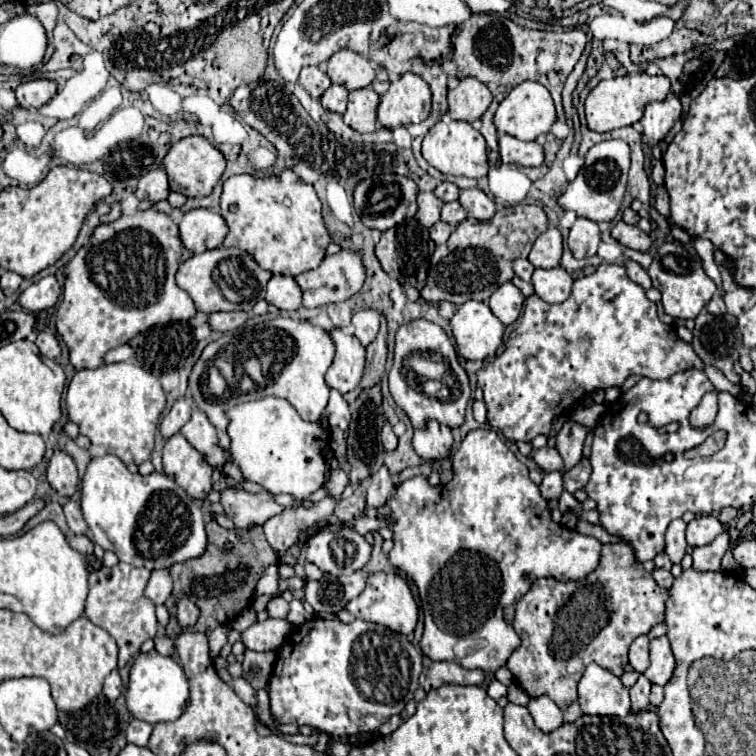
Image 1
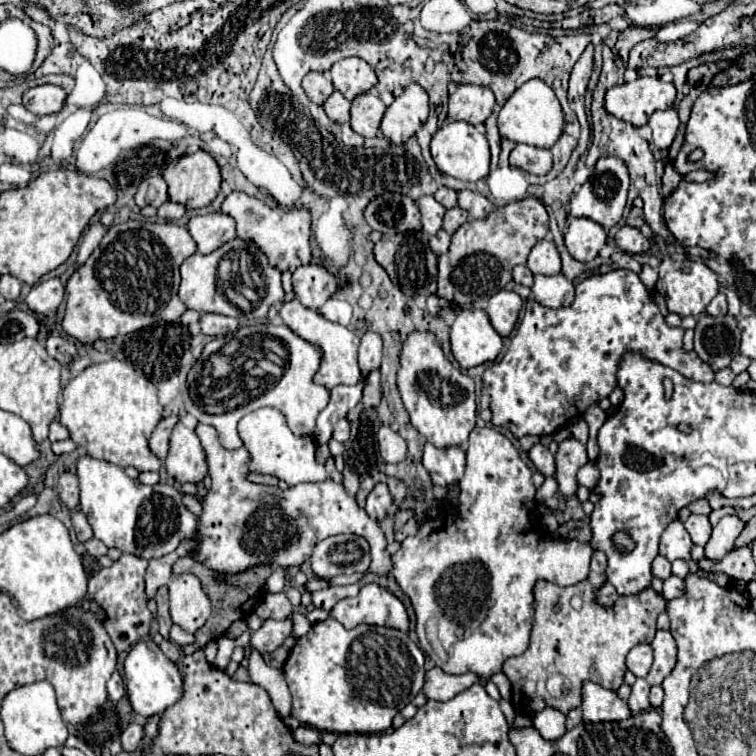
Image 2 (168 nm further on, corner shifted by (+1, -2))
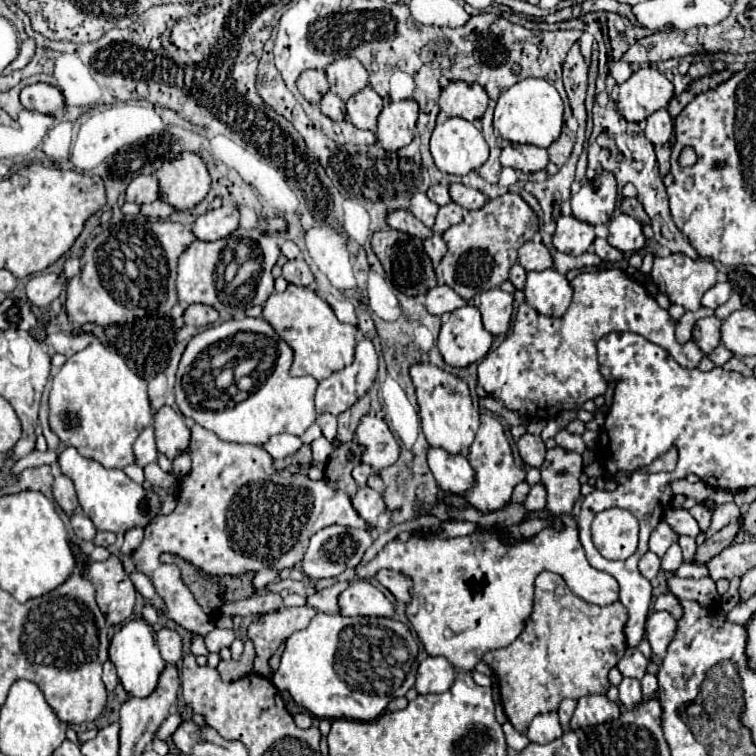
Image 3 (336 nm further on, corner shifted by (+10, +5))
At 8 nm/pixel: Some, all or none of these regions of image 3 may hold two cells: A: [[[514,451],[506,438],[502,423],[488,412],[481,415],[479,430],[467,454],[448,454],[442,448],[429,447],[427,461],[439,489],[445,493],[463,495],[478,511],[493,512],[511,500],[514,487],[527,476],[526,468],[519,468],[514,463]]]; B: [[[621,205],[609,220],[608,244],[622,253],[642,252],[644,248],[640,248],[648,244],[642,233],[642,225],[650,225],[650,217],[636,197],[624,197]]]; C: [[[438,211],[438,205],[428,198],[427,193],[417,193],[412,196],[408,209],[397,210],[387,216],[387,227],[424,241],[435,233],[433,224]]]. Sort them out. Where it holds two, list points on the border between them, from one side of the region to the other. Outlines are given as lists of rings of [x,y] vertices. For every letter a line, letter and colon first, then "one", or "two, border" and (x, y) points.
A: two, border (466, 454), (469, 464), (474, 470), (475, 480), (473, 485), (463, 495)
B: two, border (618, 210), (633, 215), (642, 224)
C: two, border (406, 209), (424, 224), (432, 227)

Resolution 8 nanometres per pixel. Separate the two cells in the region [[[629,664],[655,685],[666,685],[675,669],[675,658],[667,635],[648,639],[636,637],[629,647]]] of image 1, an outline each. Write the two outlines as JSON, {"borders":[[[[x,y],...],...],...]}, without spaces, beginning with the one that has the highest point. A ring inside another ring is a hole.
{"borders":[[[[647,635],[636,637],[629,647],[629,664],[638,674],[644,674],[650,666],[650,639]]],[[[667,635],[652,639],[650,642],[650,666],[644,676],[655,685],[666,685],[675,669],[675,658]]]]}

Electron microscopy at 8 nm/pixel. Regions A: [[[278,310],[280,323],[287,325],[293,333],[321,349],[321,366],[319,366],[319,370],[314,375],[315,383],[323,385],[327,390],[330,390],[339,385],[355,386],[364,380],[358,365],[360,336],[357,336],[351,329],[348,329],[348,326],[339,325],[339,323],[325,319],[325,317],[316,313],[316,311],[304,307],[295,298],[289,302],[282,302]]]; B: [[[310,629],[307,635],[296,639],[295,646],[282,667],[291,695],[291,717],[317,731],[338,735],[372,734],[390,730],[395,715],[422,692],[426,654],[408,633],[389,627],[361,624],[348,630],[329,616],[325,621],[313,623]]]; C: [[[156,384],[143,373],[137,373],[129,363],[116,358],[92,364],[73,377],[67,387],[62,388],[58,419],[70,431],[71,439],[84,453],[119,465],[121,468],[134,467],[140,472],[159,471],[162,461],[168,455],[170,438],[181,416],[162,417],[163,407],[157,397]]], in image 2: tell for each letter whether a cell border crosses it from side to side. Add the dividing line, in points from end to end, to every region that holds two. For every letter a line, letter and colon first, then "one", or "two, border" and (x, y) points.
A: one
B: one
C: two, border (162, 417), (148, 438), (150, 450), (161, 462)

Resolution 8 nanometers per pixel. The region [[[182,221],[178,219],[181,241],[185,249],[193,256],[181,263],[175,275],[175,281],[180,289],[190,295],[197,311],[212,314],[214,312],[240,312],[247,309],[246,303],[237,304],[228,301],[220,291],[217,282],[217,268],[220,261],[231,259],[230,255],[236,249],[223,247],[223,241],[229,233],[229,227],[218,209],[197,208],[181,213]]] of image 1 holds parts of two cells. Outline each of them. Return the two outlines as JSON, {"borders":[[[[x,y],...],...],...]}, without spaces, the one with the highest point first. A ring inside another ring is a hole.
{"borders":[[[[197,208],[181,213],[178,219],[181,241],[193,254],[223,246],[229,227],[218,209]]],[[[223,246],[193,254],[181,263],[175,275],[180,289],[190,295],[197,311],[212,314],[214,312],[240,312],[247,309],[246,303],[237,304],[228,301],[220,291],[217,282],[217,268],[220,261],[231,259],[236,249]]]]}

